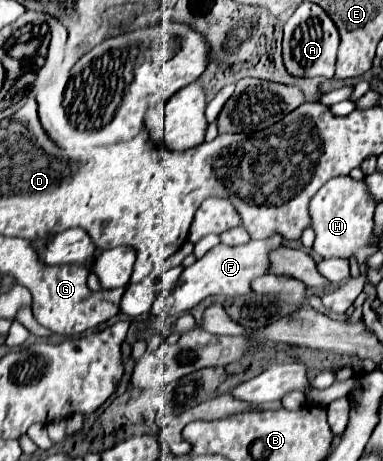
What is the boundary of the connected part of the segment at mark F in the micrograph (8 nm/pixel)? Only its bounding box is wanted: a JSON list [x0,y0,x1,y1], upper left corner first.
[151,237,281,317]

